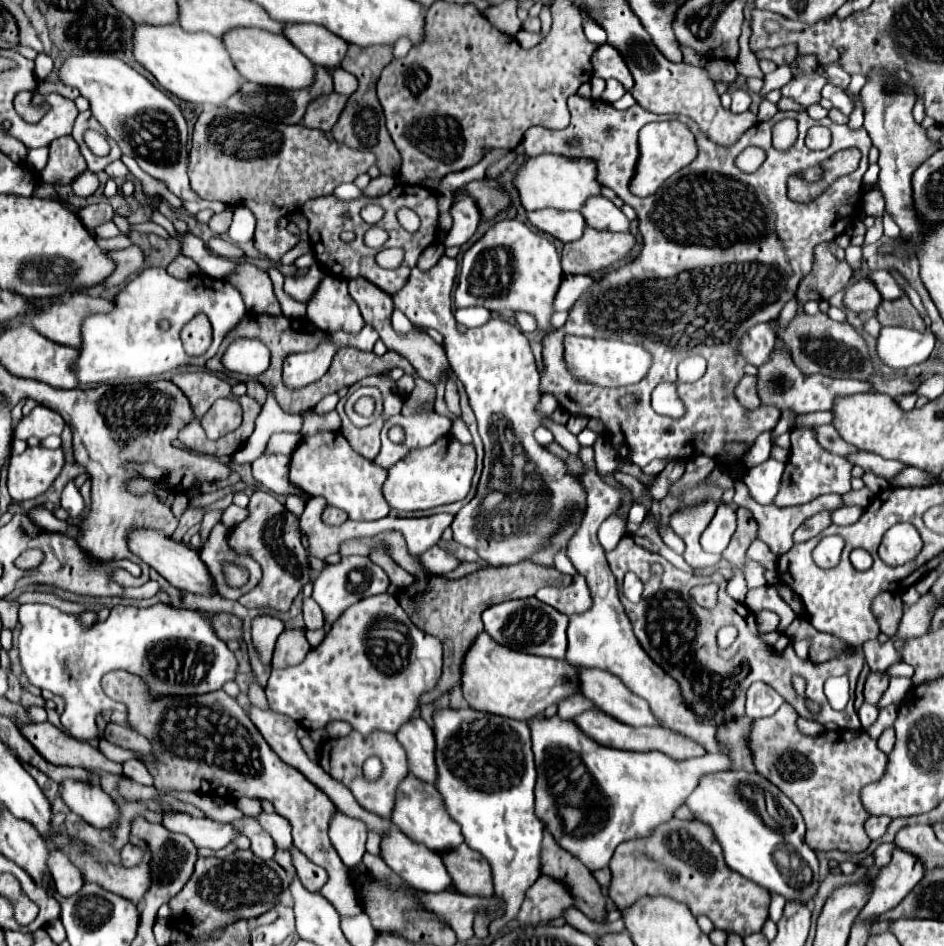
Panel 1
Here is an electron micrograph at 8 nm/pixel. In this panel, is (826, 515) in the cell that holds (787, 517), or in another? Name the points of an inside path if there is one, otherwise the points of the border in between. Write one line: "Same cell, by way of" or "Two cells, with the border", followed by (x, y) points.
Two cells, with the border (795, 545), (794, 534), (808, 518), (824, 510), (834, 511)

